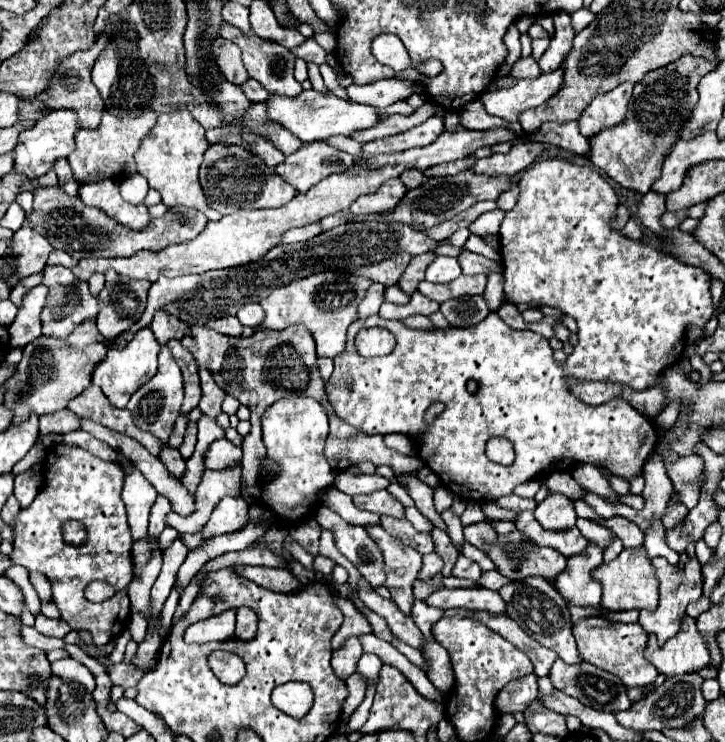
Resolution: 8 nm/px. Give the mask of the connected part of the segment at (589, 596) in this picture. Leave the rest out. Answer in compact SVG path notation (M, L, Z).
M590 544L586 552L568 558L564 576L554 580L554 588L572 606L598 606L602 600L602 588L592 578L592 570L602 564L602 550Z

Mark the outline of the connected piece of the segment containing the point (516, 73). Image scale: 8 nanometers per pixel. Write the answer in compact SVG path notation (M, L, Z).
M532 56L520 58L512 66L512 72L510 72L510 76L514 76L514 78L536 78L538 74L540 74L540 66L538 66L536 60L532 60Z

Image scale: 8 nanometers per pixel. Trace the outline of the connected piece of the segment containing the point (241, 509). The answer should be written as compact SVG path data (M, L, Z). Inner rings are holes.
M226 496L220 500L217 507L211 514L210 519L204 526L204 532L198 534L188 534L188 536L180 536L184 540L184 544L188 544L188 548L196 548L196 544L204 542L210 536L218 536L218 534L230 534L236 532L240 528L244 528L248 522L248 502L232 496Z

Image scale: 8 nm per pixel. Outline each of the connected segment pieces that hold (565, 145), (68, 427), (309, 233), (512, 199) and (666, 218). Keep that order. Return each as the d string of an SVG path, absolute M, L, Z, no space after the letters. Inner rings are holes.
M546 122L536 134L532 134L532 140L552 144L552 146L568 150L572 154L588 154L590 152L590 144L588 144L586 136L580 134L578 122L566 122L566 124Z
M62 412L52 416L40 416L40 436L46 434L64 434L78 428L78 422L62 422Z
M308 224L302 228L290 228L288 232L282 234L282 244L292 244L292 242L306 242L314 236L318 236L322 230L318 224Z
M514 184L514 186L510 186L510 188L508 188L506 192L502 192L502 194L500 194L500 198L496 200L498 208L502 208L504 212L506 212L506 210L510 210L510 208L516 204L518 194L520 194L520 192L518 192L518 186L516 186L516 184Z
M678 210L678 212L664 212L660 222L664 228L678 228L682 220L688 218L688 212L686 210Z

